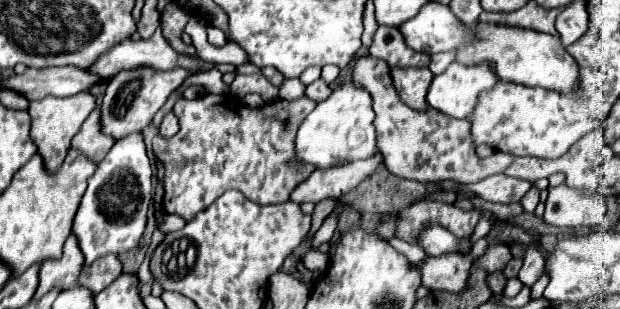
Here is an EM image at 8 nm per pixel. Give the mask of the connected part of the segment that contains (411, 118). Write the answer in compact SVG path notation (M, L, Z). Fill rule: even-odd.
M362 55L356 57L354 61L354 71L352 71L352 83L360 85L372 95L372 109L376 113L374 127L376 127L376 141L378 149L384 153L384 165L390 173L402 177L402 179L414 179L420 183L434 183L440 179L456 179L460 183L476 183L488 175L504 173L504 169L514 161L512 153L492 153L490 157L480 157L476 155L476 145L472 145L472 133L470 127L472 123L468 119L454 119L454 117L444 117L444 113L436 109L428 111L416 111L400 101L400 95L396 93L396 87L392 85L392 79L388 77L388 63L380 61L372 55Z

